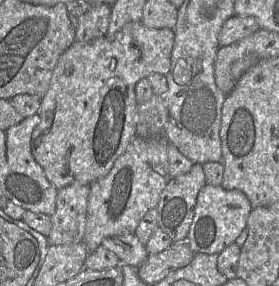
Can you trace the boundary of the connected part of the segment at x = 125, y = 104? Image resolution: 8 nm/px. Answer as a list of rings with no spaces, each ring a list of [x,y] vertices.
[[[141,21],[125,25],[120,32],[112,37],[104,36],[88,43],[74,42],[58,59],[53,70],[50,85],[41,98],[40,123],[35,127],[31,137],[31,152],[36,162],[42,167],[48,181],[57,189],[71,184],[87,184],[103,178],[113,167],[116,159],[121,156],[131,140],[136,137],[136,110],[138,103],[135,96],[135,85],[142,78],[153,73],[167,74],[171,67],[171,53],[174,45],[174,29],[154,29],[146,27]]]

